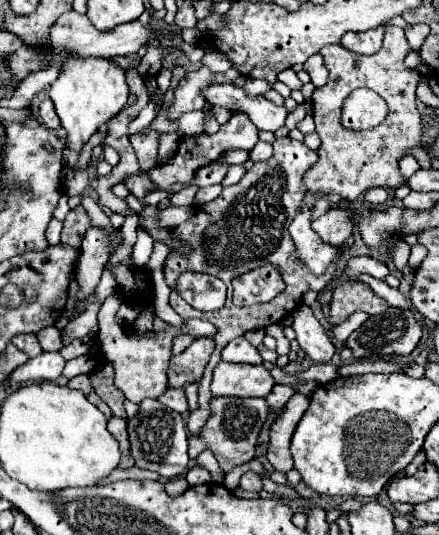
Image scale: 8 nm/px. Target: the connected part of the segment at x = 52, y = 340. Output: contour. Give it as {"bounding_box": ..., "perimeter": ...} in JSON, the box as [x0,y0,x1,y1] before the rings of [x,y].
{"bounding_box":[37,327,63,351],"perimeter":[[[47,327],[47,329],[39,331],[37,333],[37,339],[39,339],[43,351],[61,351],[63,349],[61,335],[59,335],[59,329],[57,327]]]}

